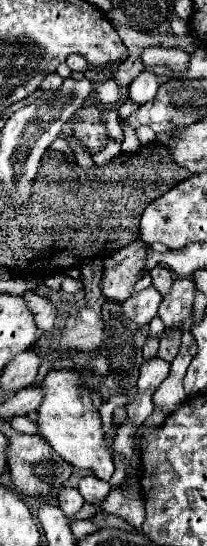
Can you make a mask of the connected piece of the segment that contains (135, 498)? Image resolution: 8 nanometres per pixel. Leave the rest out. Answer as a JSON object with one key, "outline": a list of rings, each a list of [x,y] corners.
{"outline":[[[125,485],[125,489],[123,487],[113,487],[101,503],[95,505],[95,503],[85,501],[81,511],[70,520],[89,519],[95,513],[115,513],[117,517],[125,519],[135,529],[141,529],[141,523],[145,519],[141,487],[139,485],[131,485],[131,487]]]}

